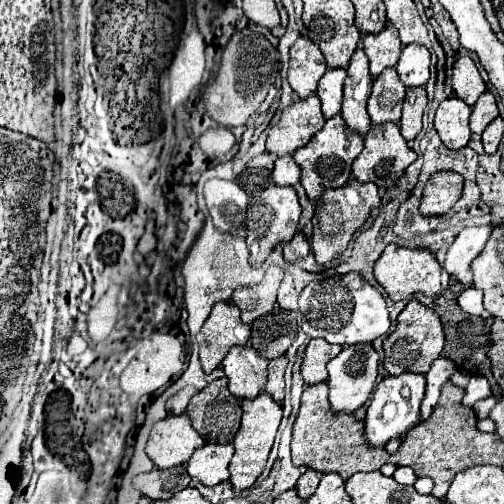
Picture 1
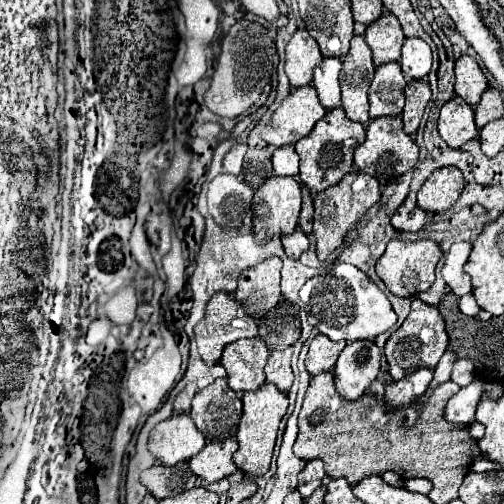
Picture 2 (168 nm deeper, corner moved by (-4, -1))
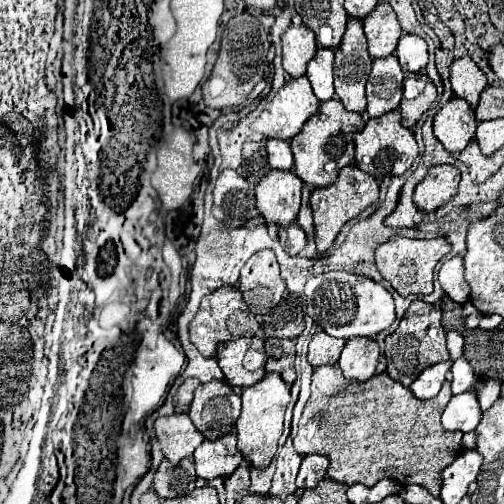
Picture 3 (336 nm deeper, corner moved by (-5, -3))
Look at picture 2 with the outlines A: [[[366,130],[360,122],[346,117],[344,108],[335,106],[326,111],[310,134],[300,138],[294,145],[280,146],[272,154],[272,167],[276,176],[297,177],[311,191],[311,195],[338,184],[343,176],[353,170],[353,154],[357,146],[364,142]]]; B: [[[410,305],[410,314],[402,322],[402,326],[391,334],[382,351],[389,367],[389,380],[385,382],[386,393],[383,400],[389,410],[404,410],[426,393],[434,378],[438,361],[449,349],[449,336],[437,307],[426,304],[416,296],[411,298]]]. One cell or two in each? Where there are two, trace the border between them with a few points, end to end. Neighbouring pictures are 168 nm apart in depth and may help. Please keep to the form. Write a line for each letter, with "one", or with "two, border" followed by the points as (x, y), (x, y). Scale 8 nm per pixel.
A: two, border (293, 145), (292, 147), (299, 158), (297, 176)
B: two, border (433, 369), (425, 366), (416, 369), (402, 379), (389, 380)

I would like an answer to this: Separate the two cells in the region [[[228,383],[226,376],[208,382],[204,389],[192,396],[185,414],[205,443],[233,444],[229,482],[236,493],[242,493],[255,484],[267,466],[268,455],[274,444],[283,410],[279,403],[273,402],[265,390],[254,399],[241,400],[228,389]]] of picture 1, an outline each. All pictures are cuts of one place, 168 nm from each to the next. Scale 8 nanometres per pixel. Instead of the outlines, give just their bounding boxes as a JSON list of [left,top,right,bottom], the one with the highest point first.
[[185,378,241,444],[229,391,283,493]]

